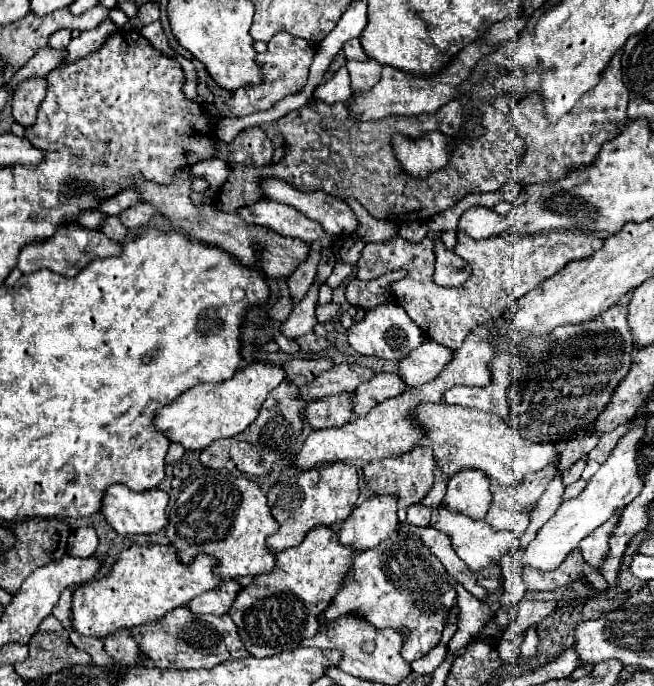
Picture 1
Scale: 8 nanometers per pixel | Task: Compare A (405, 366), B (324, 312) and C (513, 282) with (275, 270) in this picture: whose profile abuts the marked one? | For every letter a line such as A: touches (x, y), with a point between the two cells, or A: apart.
A: apart
B: apart
C: apart

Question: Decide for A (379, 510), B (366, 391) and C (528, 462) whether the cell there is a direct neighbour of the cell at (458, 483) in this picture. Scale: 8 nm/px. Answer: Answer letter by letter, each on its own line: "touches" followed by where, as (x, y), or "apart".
A: apart
B: apart
C: touches (472, 469)

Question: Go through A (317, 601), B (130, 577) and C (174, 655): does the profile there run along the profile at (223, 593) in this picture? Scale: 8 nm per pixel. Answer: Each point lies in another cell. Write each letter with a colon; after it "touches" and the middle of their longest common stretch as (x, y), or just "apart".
A: touches (234, 599)
B: touches (204, 592)
C: touches (205, 613)

